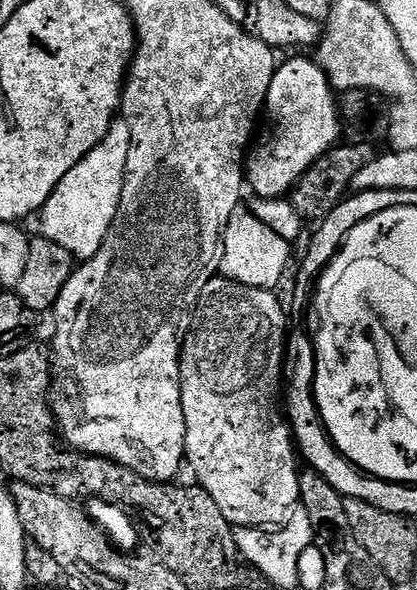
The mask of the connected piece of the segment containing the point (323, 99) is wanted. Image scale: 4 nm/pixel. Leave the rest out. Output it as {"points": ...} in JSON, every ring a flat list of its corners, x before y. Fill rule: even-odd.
{"points":[[292,59,289,63,281,62,270,81,266,115,272,118,273,139,265,147,253,150,246,159,246,183,260,199,276,199,279,195,287,196,296,186,301,175,310,170,315,163,333,147,337,146,342,128,342,116,334,88,328,81,328,74,321,69,319,62,308,59]]}

